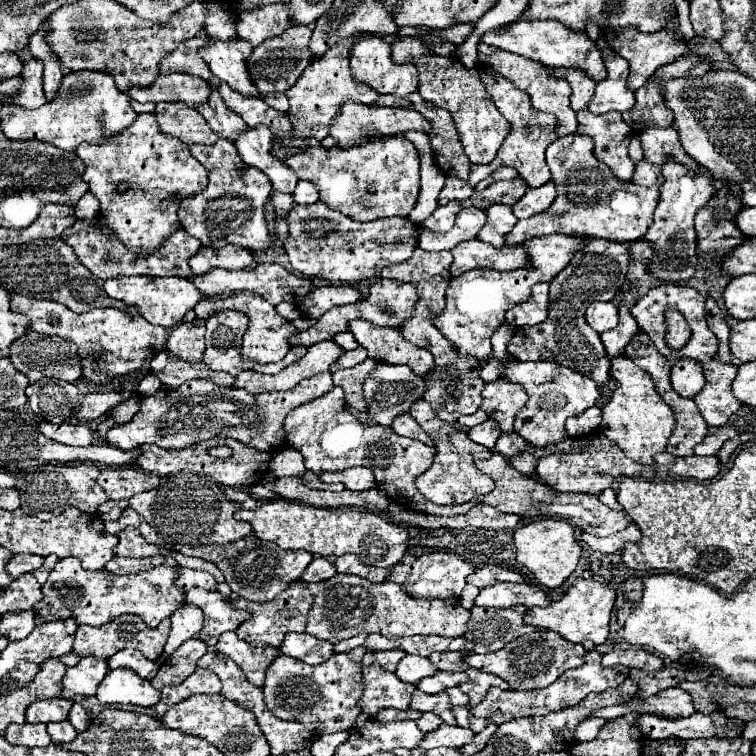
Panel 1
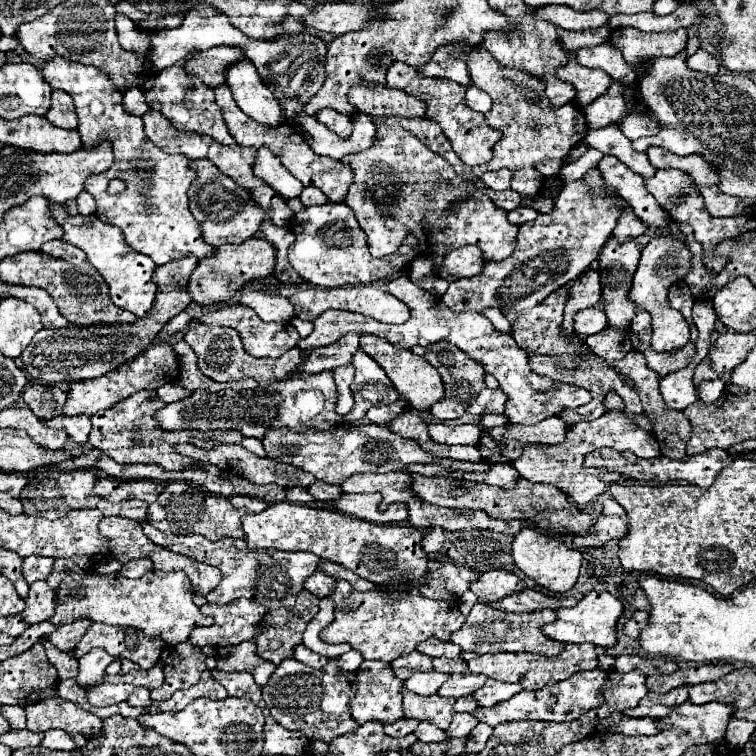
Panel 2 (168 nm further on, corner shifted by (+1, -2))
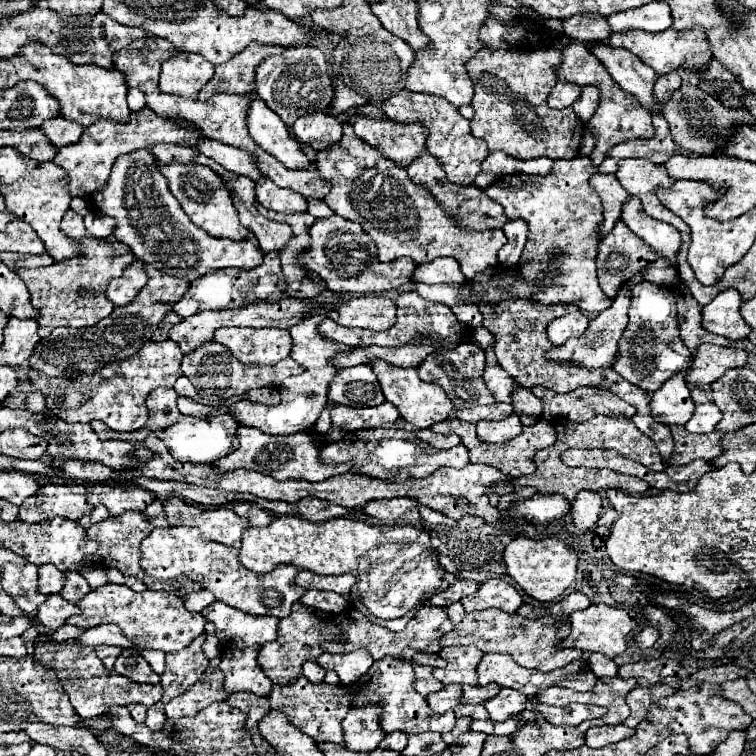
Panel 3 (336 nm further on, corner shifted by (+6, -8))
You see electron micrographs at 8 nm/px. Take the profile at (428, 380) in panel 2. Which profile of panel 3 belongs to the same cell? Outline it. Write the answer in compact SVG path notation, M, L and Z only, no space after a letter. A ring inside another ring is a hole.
M376 360L370 366L372 366L374 374L378 376L378 382L382 386L386 400L390 404L394 404L398 408L400 416L406 422L410 422L414 428L430 428L434 422L442 422L446 418L450 418L454 406L452 406L452 402L448 402L448 396L444 394L444 390L440 386L436 386L434 382L420 380L416 368L398 368L384 360Z

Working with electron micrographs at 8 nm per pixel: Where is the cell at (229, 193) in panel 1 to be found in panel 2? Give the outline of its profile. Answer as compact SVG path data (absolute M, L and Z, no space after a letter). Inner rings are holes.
M207 158L191 160L189 168L193 168L197 174L195 182L189 186L189 192L187 192L189 208L191 208L191 214L195 216L195 220L203 228L203 236L205 236L207 244L219 248L221 244L241 244L241 242L253 238L255 232L259 230L259 224L263 222L265 214L261 208L257 208L257 204L253 204L251 194L247 190L243 190L241 186L237 186L233 182L233 178L225 176Z

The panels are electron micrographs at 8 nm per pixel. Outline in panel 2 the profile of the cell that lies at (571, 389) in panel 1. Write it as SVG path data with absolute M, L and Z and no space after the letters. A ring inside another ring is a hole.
M399 276L391 280L389 292L398 298L411 310L411 318L401 326L387 326L381 322L375 322L373 318L365 318L361 314L353 312L341 312L341 310L327 310L315 320L313 332L299 340L299 348L313 350L319 346L329 346L337 342L347 332L359 332L359 334L373 334L379 338L385 338L393 346L411 350L413 346L429 346L441 340L447 340L455 344L459 350L467 352L473 360L481 362L487 374L493 374L499 380L501 390L507 394L509 404L505 406L505 416L511 424L537 424L549 416L557 416L565 408L579 408L591 400L591 392L579 386L569 386L563 382L553 382L547 376L539 376L527 366L527 354L515 346L515 340L511 334L495 330L495 326L479 312L453 312L449 310L439 296L427 294L417 284L413 284L407 276Z

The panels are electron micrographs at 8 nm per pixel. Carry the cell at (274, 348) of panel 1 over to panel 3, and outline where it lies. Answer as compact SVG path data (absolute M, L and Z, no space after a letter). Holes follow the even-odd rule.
M220 328L214 340L228 346L242 364L276 364L292 348L290 332L280 328Z

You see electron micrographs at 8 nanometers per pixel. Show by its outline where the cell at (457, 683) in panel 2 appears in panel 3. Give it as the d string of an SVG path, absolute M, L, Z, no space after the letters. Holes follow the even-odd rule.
M488 684L488 686L462 686L462 702L464 704L482 704L484 700L492 698L500 690L498 684Z

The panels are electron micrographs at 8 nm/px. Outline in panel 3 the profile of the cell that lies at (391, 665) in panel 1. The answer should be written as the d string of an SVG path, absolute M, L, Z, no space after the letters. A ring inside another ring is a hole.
M416 664L416 666L414 666L414 672L416 672L414 690L420 692L422 696L426 696L426 694L436 692L436 690L442 688L442 682L436 682L436 678L432 676L432 668L430 668L430 666L420 666L420 664Z

